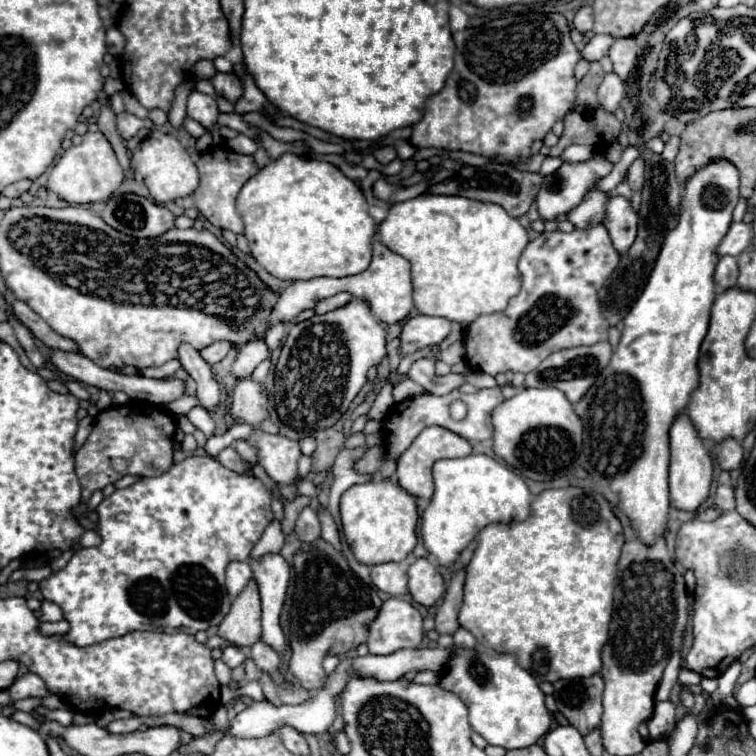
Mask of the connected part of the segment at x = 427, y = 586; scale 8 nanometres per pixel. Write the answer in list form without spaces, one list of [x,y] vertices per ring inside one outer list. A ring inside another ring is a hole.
[[[425,557],[415,559],[409,565],[407,577],[409,577],[411,597],[425,607],[433,607],[445,593],[445,581],[441,571]]]

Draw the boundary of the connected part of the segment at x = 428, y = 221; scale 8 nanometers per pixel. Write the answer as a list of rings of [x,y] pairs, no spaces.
[[[419,195],[391,205],[377,229],[381,243],[411,263],[413,301],[423,315],[471,323],[479,315],[501,313],[521,289],[517,261],[529,235],[495,203],[455,195]]]

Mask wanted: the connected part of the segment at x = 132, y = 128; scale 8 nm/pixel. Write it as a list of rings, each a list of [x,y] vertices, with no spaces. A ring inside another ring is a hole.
[[[123,111],[123,113],[117,115],[117,131],[119,131],[119,135],[125,141],[131,139],[131,137],[135,137],[141,127],[151,127],[149,119],[139,119],[139,117],[135,117],[135,115],[127,113],[127,111]]]

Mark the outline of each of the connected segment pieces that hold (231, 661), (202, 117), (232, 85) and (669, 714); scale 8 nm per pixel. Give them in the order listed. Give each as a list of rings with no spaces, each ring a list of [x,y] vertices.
[[[229,645],[229,647],[223,649],[223,657],[221,657],[221,661],[223,661],[225,665],[229,665],[231,669],[235,669],[235,667],[239,667],[239,665],[245,661],[245,655],[243,655],[243,651],[241,651],[239,647]]]
[[[191,91],[189,99],[187,99],[187,115],[195,121],[199,121],[203,127],[211,127],[217,121],[219,109],[213,97],[199,93],[199,91]]]
[[[215,73],[209,81],[213,83],[217,95],[221,95],[233,103],[243,95],[243,83],[233,73]]]
[[[671,701],[657,703],[655,711],[653,711],[653,717],[647,721],[651,739],[665,739],[673,731],[675,723],[677,723],[677,719],[675,719],[675,705]]]

